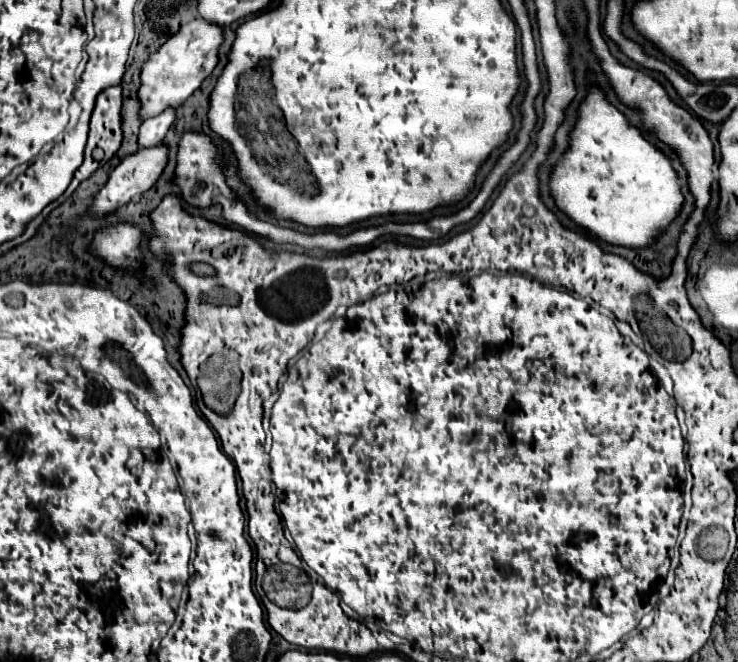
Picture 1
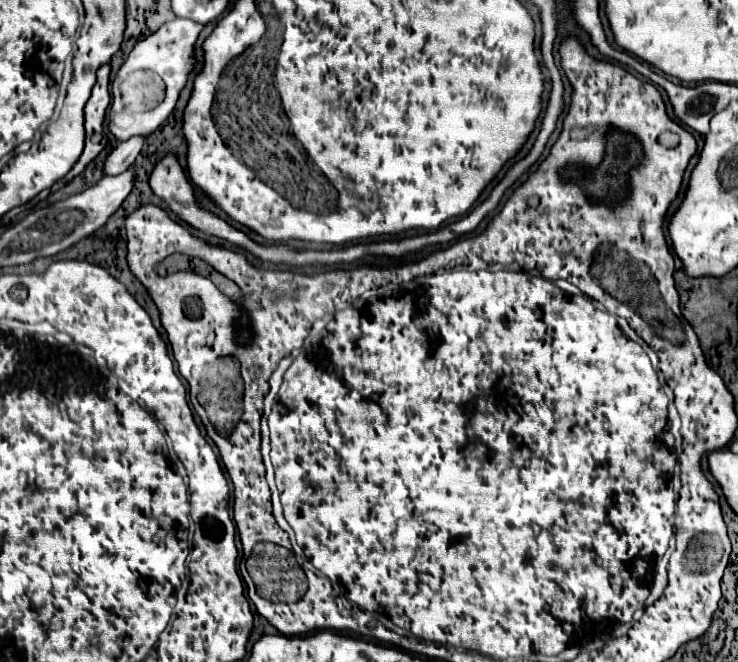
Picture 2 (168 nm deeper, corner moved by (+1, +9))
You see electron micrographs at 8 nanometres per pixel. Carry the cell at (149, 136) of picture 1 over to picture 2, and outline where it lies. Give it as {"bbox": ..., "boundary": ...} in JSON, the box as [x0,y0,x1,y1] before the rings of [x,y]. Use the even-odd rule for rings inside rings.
{"bbox":[103,138,145,176],"boundary":[[[131,138],[129,142],[121,142],[117,144],[117,148],[107,156],[105,164],[103,164],[103,174],[111,176],[111,174],[121,174],[125,172],[137,158],[137,154],[143,148],[145,138]]]}

